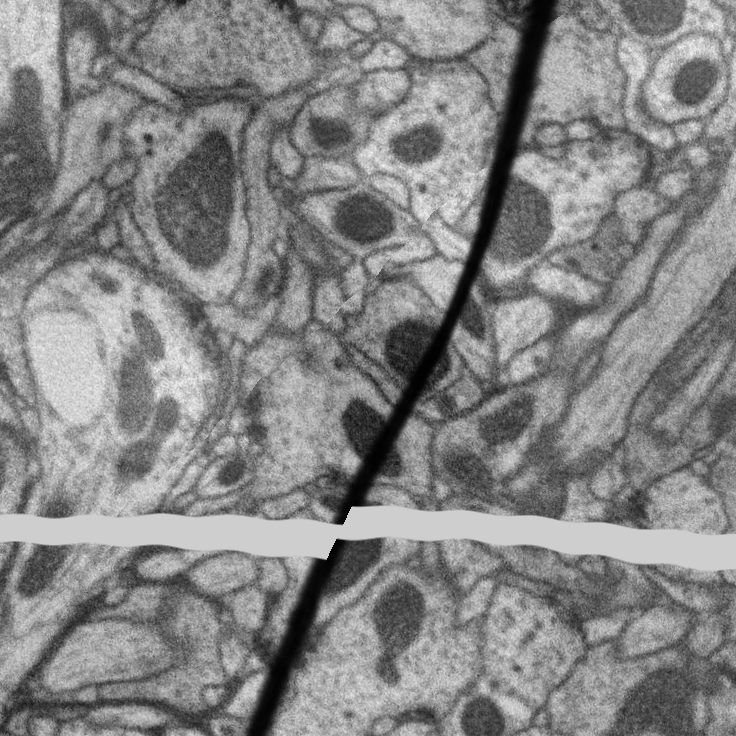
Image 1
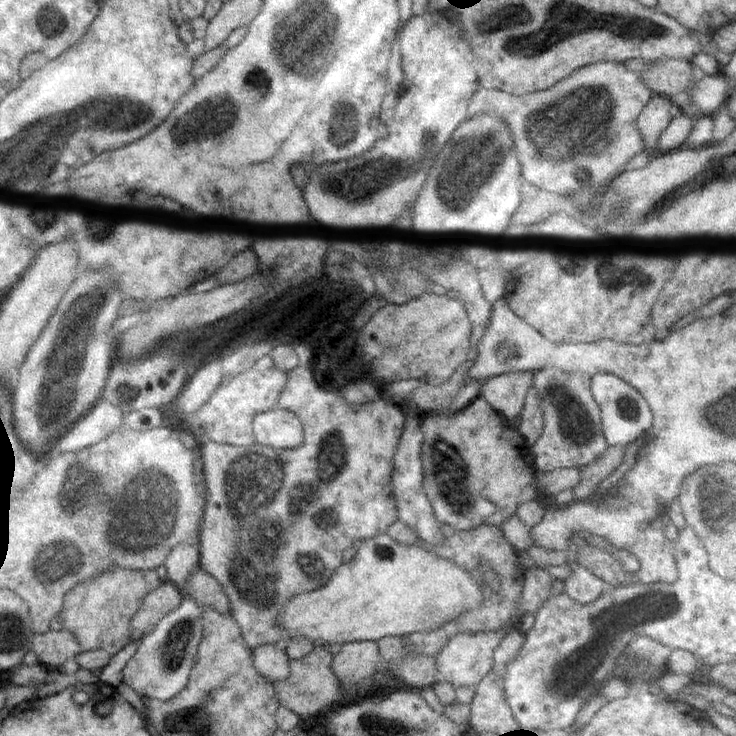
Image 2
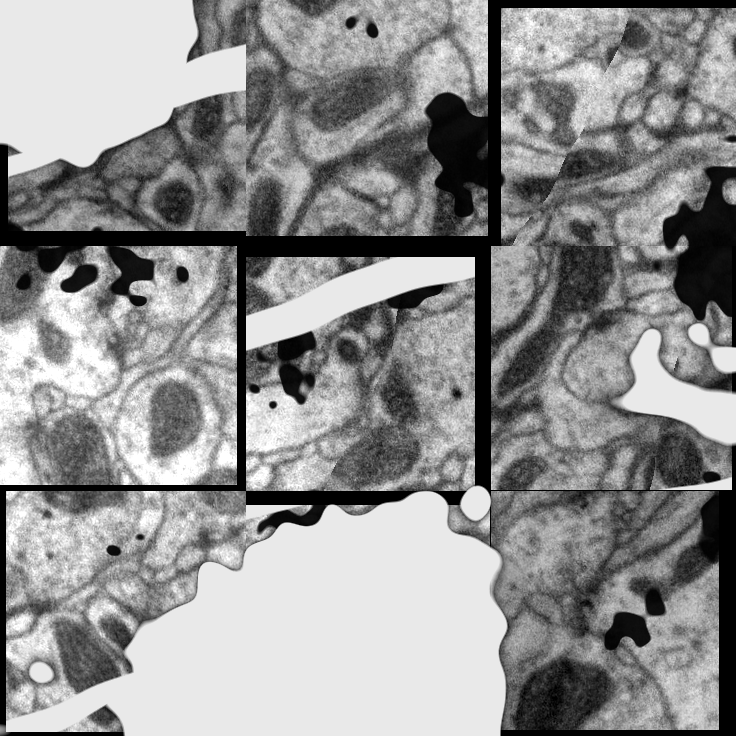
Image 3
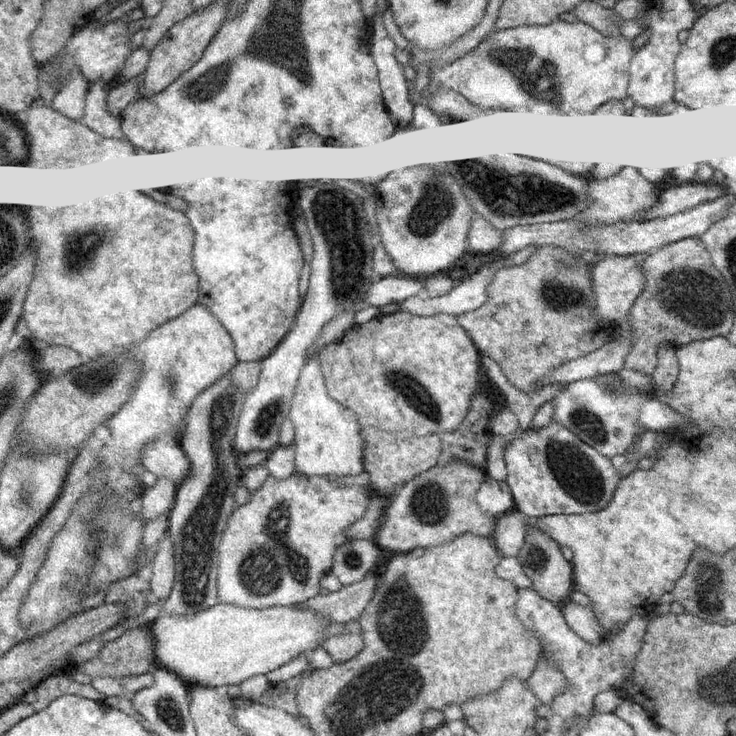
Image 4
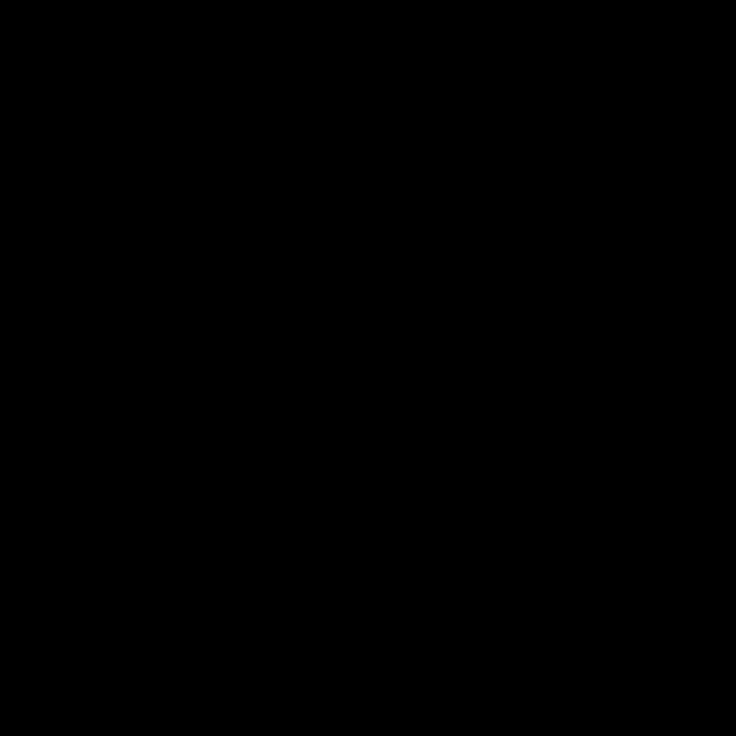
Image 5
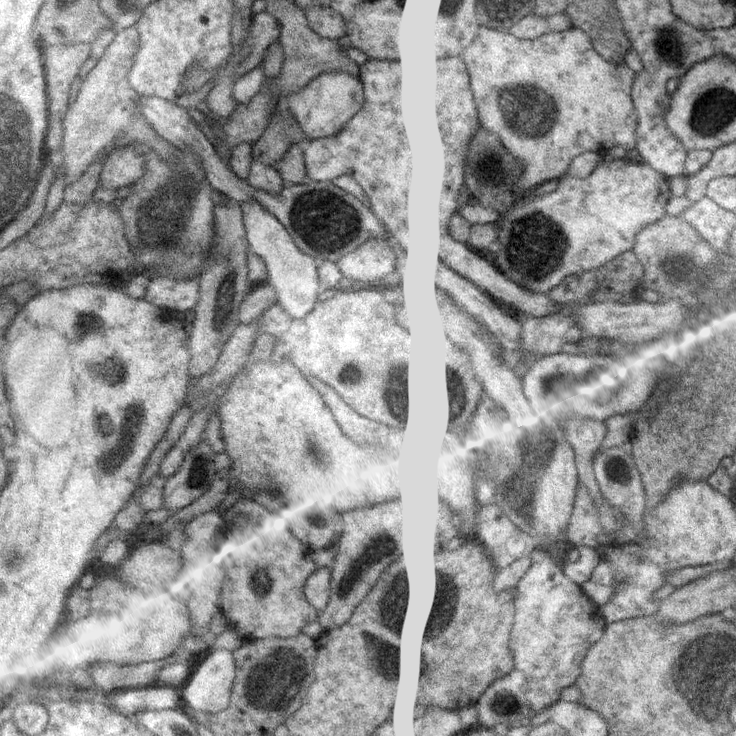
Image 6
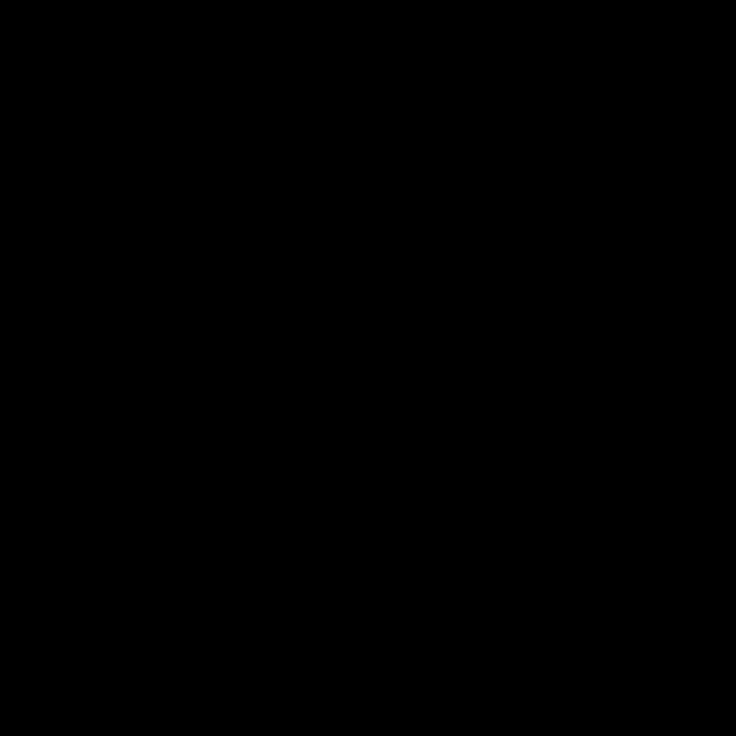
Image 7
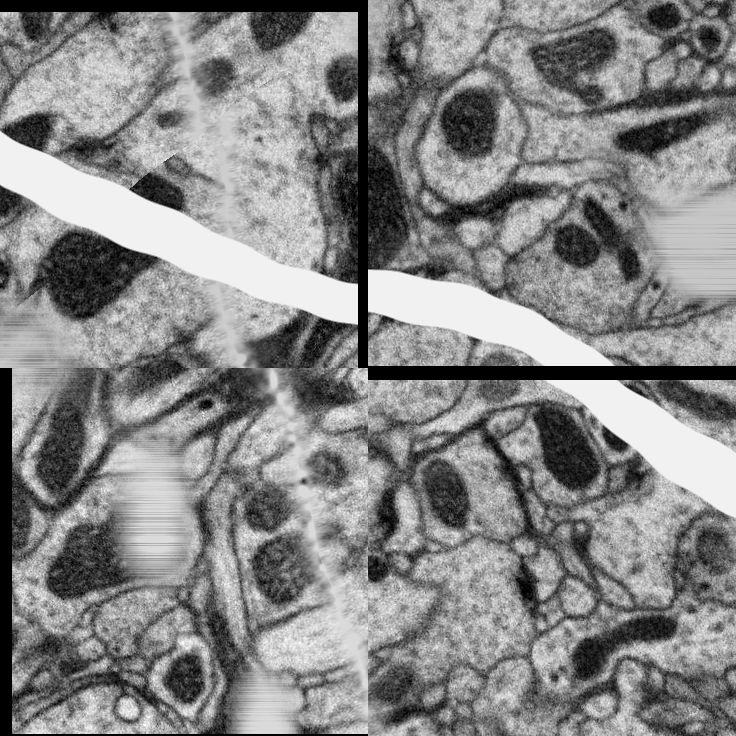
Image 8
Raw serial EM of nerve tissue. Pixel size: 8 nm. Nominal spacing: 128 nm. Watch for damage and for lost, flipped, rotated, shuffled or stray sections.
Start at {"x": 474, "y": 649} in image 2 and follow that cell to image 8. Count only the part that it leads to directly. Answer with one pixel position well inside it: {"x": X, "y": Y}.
{"x": 464, "y": 685}

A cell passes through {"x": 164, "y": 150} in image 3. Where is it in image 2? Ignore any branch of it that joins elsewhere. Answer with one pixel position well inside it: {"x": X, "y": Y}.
{"x": 158, "y": 604}

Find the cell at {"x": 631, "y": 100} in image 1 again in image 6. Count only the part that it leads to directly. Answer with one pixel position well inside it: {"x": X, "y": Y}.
{"x": 668, "y": 47}

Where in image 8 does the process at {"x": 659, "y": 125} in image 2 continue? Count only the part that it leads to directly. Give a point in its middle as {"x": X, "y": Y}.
{"x": 660, "y": 74}

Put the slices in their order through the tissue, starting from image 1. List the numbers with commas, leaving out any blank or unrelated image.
1, 6, 4, 3, 8, 2

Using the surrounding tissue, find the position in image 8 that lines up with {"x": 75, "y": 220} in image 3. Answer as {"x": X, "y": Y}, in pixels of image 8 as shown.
{"x": 94, "y": 705}

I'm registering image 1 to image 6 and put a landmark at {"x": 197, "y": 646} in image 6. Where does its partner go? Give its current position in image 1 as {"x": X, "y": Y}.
{"x": 231, "y": 668}

